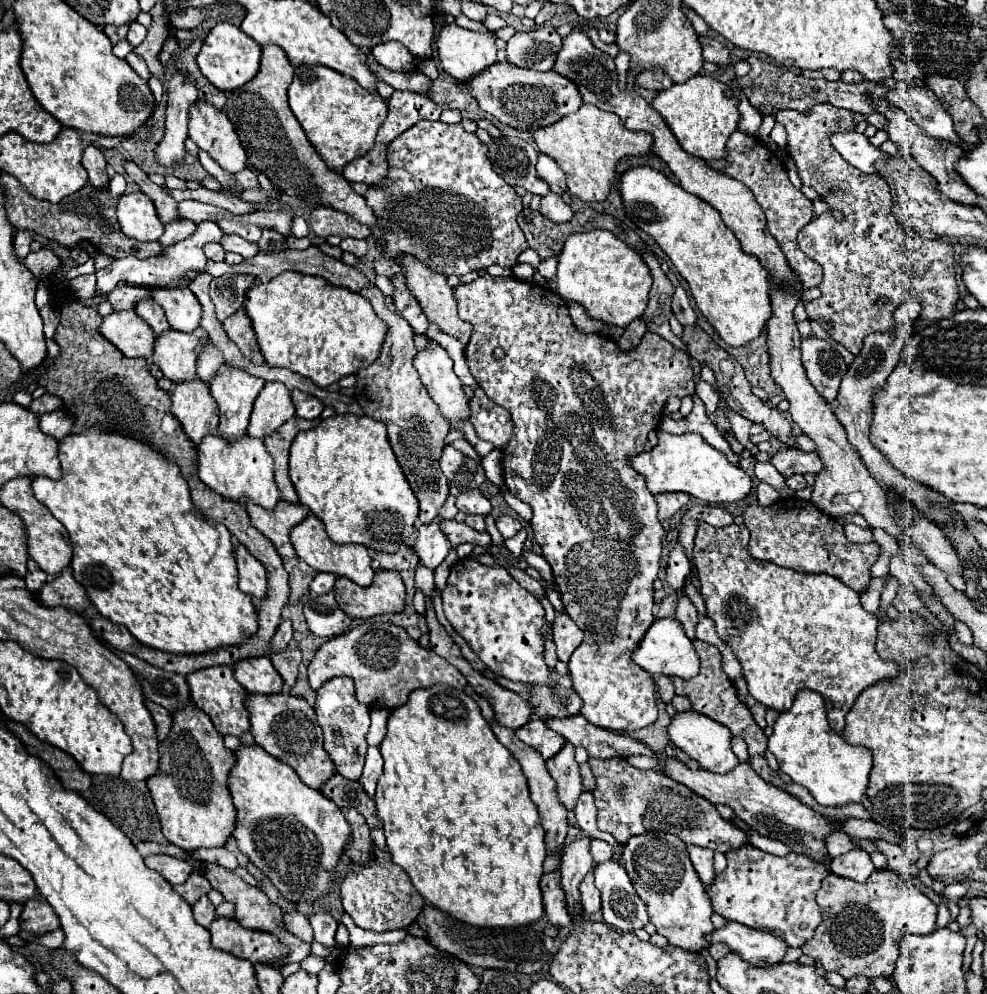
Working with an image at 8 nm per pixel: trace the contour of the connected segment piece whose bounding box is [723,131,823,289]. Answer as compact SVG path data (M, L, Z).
M735 131L729 137L727 143L729 149L729 157L727 161L731 163L727 169L723 169L729 177L745 183L753 193L757 203L761 205L765 217L767 217L767 227L771 231L771 235L777 239L781 251L787 257L787 263L791 267L791 271L795 271L795 277L799 279L803 289L809 287L817 287L821 283L823 271L817 263L813 263L797 245L797 233L799 229L803 229L811 219L813 219L813 209L811 209L811 201L791 185L789 177L787 177L787 169L783 167L783 163L769 151L765 149L765 145L751 135L745 135L743 131Z

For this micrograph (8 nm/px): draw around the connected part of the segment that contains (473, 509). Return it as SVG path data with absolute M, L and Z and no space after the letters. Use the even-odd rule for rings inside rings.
M471 489L465 491L463 495L457 497L457 509L463 513L473 513L473 515L489 515L491 513L491 501L479 491L479 489Z

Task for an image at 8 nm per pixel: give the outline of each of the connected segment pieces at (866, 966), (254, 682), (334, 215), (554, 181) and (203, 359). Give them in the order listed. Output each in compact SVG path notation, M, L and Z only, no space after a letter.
M889 869L873 871L865 883L853 883L851 879L841 879L839 875L831 873L823 879L821 889L817 891L817 903L823 921L815 929L815 937L801 947L803 955L817 959L825 971L837 971L843 977L855 977L855 975L891 977L899 955L901 939L909 933L929 935L931 931L935 931L935 921L937 921L937 905L919 889L915 889L911 883L903 881L897 873Z
M269 657L243 659L233 667L235 679L249 691L261 695L275 695L283 691L283 679Z
M317 207L309 217L309 227L319 239L327 239L331 235L337 237L353 237L353 239L367 239L371 235L369 227L357 223L347 213L335 211L331 207Z
M539 153L537 173L539 173L541 179L545 179L545 181L551 185L553 193L561 195L561 193L567 189L567 185L565 185L565 175L563 175L559 163L557 163L553 157L549 157L549 155L545 155L545 153Z
M207 345L205 351L199 357L199 363L197 363L197 375L199 375L199 379L205 381L205 383L211 383L211 379L217 377L217 371L219 371L219 367L223 363L225 361L223 361L219 349L215 349L213 345Z

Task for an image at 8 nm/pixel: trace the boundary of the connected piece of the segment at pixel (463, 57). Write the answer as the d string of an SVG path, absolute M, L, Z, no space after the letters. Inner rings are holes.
M455 23L445 25L439 33L437 55L443 71L459 83L473 79L473 75L479 75L485 67L497 63L497 47L491 35L475 33Z

